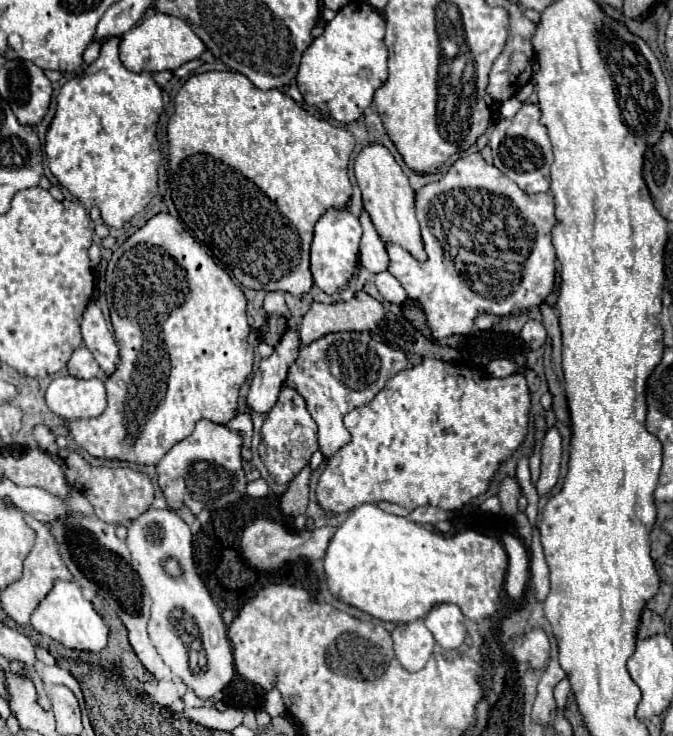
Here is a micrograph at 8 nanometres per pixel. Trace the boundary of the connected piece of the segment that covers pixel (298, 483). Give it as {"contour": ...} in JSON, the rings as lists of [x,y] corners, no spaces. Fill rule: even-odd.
{"contour":[[[306,466],[306,468],[288,484],[288,490],[286,490],[286,494],[282,496],[282,502],[280,502],[282,512],[286,512],[286,514],[290,514],[290,516],[300,516],[300,514],[306,512],[310,476],[312,476],[312,468]]]}

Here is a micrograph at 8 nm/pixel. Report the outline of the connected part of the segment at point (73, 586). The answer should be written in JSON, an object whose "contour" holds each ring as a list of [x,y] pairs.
{"contour":[[[56,580],[54,588],[48,592],[48,596],[34,610],[30,622],[32,622],[36,632],[46,634],[46,636],[58,640],[66,648],[100,652],[106,646],[106,642],[108,642],[108,628],[106,628],[106,624],[102,622],[98,612],[92,608],[92,604],[88,600],[84,600],[82,590],[80,590],[80,586],[76,582]]]}

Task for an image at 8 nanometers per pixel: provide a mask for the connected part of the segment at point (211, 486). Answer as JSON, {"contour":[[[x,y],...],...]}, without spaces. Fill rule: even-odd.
{"contour":[[[202,418],[196,422],[194,432],[172,446],[170,452],[156,464],[156,472],[166,506],[172,512],[180,512],[186,506],[198,516],[202,510],[220,510],[236,504],[246,494],[248,486],[242,468],[242,432]]]}

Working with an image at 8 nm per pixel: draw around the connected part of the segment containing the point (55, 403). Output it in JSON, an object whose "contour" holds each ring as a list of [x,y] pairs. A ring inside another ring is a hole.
{"contour":[[[58,376],[50,382],[50,386],[46,390],[46,404],[54,414],[58,414],[64,420],[96,418],[106,408],[106,390],[104,390],[104,384],[102,384],[100,378],[80,380],[80,378],[74,378],[74,376]]]}

